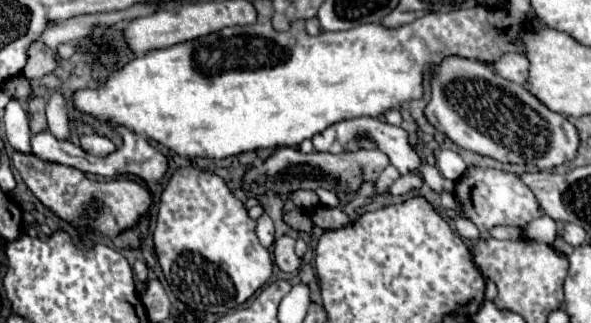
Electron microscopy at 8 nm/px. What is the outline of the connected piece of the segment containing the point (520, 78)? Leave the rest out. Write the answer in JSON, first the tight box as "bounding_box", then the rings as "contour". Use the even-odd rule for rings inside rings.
{"bounding_box":[493,53,529,85],"contour":[[[507,53],[499,61],[495,61],[493,65],[495,65],[495,71],[503,79],[519,83],[519,85],[527,85],[527,79],[529,79],[529,61],[527,61],[527,57],[519,55],[519,53]]]}

